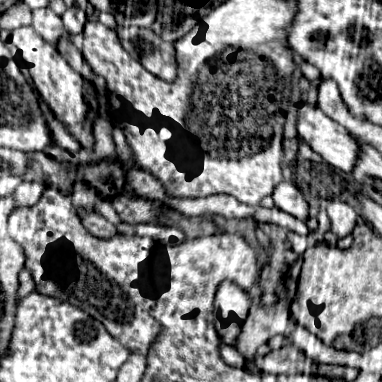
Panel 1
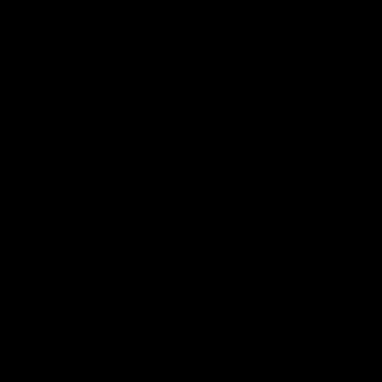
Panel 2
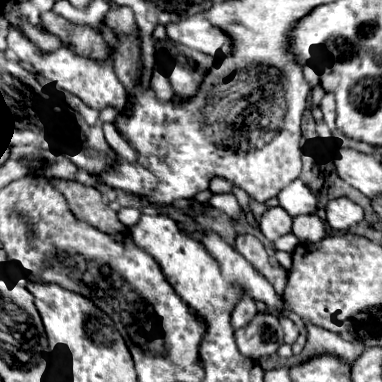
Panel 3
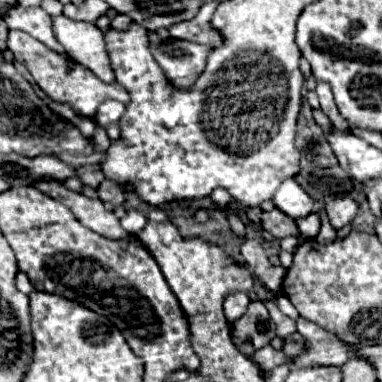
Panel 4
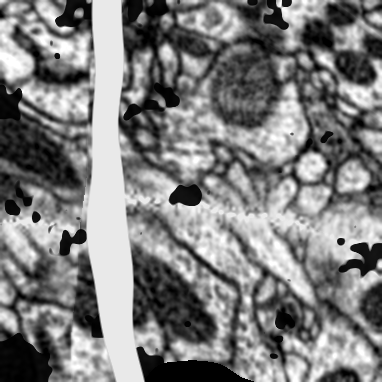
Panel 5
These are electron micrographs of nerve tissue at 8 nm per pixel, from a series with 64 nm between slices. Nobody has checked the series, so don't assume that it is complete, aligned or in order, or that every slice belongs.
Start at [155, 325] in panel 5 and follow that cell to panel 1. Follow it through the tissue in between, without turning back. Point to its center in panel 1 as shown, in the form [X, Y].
[58, 357]

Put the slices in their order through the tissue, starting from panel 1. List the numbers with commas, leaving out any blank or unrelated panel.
1, 4, 3, 5

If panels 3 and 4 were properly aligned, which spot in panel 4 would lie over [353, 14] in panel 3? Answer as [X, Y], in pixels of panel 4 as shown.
[337, 16]

